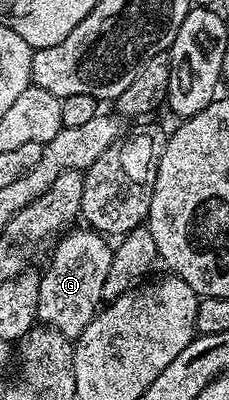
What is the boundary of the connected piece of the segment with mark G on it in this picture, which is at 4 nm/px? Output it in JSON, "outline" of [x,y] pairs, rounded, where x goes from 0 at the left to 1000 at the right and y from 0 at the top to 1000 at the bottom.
{"outline":[[[410,573],[376,575],[314,575],[279,585],[236,610],[245,618],[223,638],[223,660],[210,663],[205,680],[188,678],[179,688],[175,753],[157,778],[166,805],[236,818],[297,843],[345,840],[371,813],[389,813],[389,803],[406,803],[437,775],[454,755],[459,703],[476,693],[476,673],[502,640],[489,610],[467,610],[480,605],[454,590]]]}

